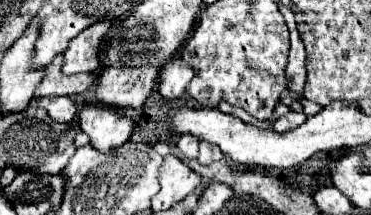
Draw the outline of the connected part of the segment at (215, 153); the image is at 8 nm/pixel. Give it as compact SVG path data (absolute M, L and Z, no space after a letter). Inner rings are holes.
M206 141L200 143L198 161L200 161L202 165L210 165L210 163L216 163L216 161L220 161L220 159L224 159L224 155L222 155L222 151L220 151L216 145L206 145Z

